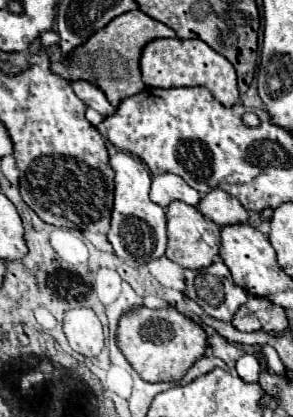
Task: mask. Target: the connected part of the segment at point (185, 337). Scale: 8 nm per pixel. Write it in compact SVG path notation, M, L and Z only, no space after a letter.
M137 307L119 319L117 347L143 381L149 383L179 381L187 373L187 369L199 357L203 357L207 349L207 337L199 325L183 317L175 307L161 309Z

